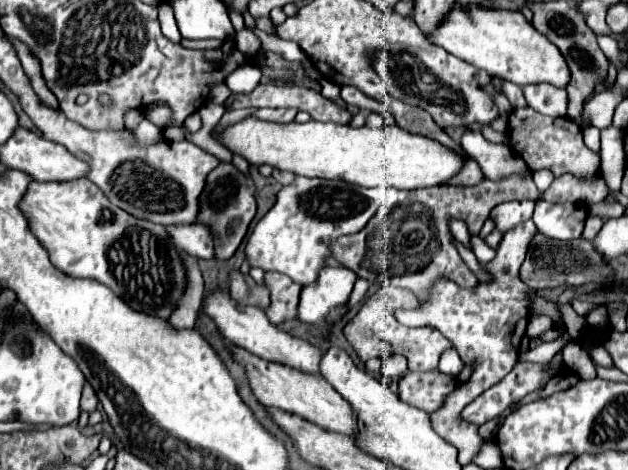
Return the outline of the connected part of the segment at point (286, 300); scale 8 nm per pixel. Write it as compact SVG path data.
M265 273L265 283L271 291L271 305L265 309L269 321L279 325L287 319L295 319L295 305L299 303L301 285L295 285L281 273Z

